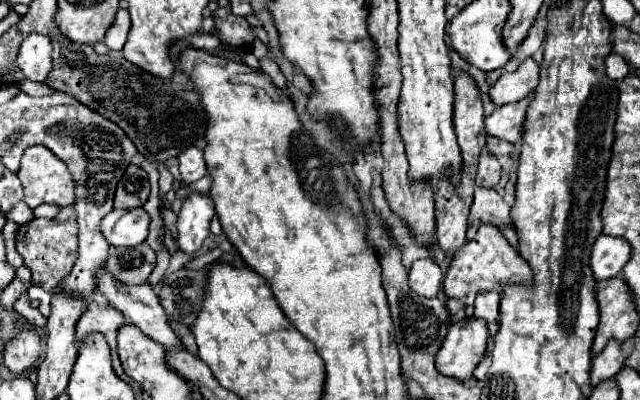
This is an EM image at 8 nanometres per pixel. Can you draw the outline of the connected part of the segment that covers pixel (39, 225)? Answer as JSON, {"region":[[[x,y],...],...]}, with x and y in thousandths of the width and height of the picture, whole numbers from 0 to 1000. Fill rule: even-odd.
{"region":[[[50,548],[28,573],[25,623],[38,643],[38,663],[50,678],[50,703],[63,708],[72,728],[84,728],[122,648],[122,558],[119,548]]]}

